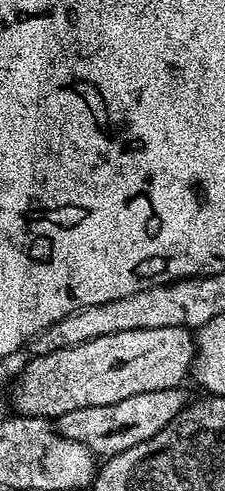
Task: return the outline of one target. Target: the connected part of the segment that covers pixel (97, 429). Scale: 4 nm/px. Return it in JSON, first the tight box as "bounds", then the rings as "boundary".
{"bounds":[55,386,191,456],"boundary":[[[181,386],[163,388],[159,392],[139,392],[139,396],[127,396],[127,400],[119,400],[119,404],[99,404],[95,408],[63,412],[63,416],[55,419],[55,429],[67,436],[67,440],[86,446],[95,456],[108,456],[127,452],[127,448],[151,440],[155,432],[163,432],[163,428],[167,428],[190,402],[191,397]]]}

